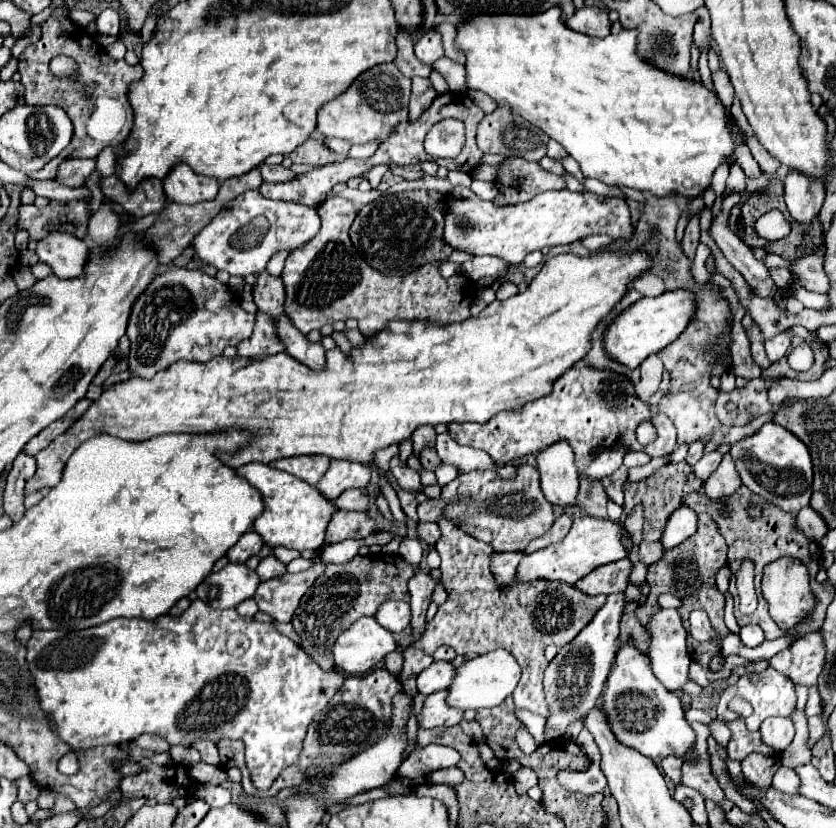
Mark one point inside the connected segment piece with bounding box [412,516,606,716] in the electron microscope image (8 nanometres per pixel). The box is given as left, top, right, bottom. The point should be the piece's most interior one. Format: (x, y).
(480, 615)

